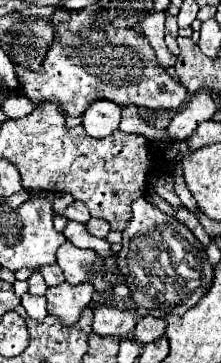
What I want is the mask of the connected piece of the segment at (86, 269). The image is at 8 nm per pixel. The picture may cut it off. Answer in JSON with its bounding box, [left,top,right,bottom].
[56,240,110,292]

